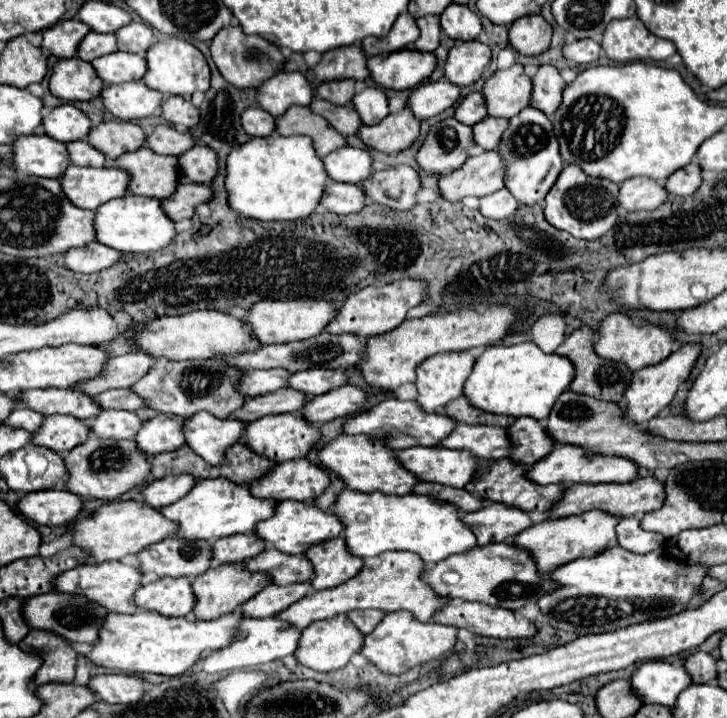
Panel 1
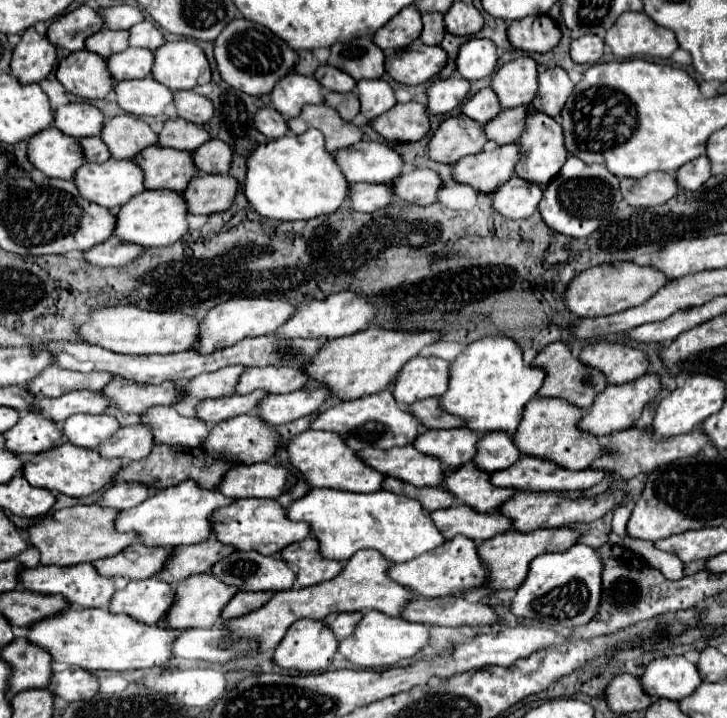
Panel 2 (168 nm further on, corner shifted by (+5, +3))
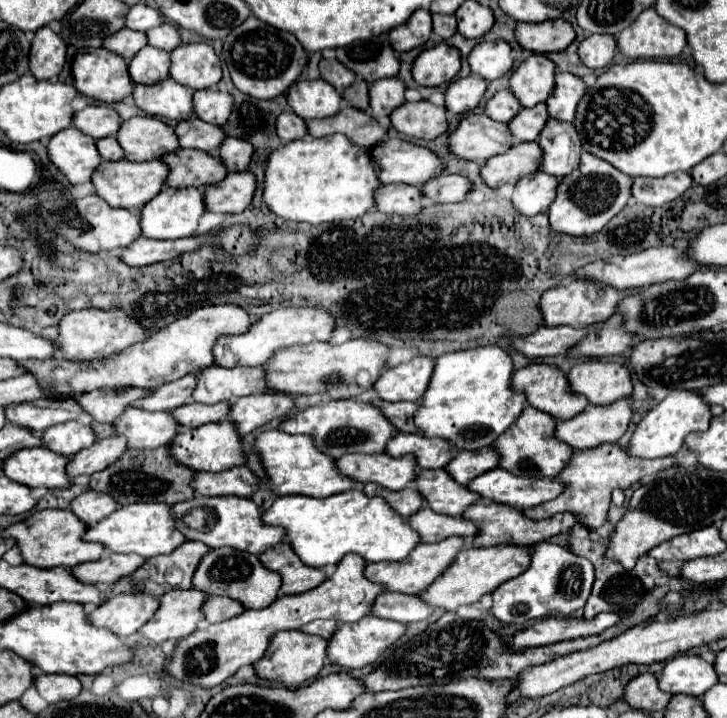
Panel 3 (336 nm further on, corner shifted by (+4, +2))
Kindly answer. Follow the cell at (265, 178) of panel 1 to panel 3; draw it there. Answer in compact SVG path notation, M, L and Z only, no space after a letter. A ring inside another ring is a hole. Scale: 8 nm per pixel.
M344 134L324 138L308 136L308 140L294 140L270 154L264 202L274 214L294 222L340 222L360 218L372 210L380 186L366 148L350 142Z

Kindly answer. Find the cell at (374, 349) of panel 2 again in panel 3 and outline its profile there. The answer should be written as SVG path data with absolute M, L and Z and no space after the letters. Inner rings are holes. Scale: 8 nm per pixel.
M366 338L348 340L338 346L330 346L328 342L312 342L312 344L300 344L300 346L296 344L296 346L280 348L268 358L264 366L266 388L270 392L280 392L288 396L326 392L334 400L352 398L372 388L372 384L386 368L384 366L386 356L388 356L388 348L384 344Z

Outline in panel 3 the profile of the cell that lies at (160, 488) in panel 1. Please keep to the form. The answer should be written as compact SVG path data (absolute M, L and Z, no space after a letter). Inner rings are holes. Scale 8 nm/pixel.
M88 490L70 502L70 510L88 526L94 526L106 518L106 514L112 514L114 508L120 508L114 498L108 498L106 494L98 494L94 490Z

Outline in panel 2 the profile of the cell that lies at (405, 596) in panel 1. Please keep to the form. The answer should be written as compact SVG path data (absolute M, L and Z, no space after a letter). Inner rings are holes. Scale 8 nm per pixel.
M363 549L361 553L355 553L347 565L343 567L343 571L331 579L325 581L321 585L313 585L313 587L305 587L305 589L289 589L289 591L277 591L275 597L265 603L261 609L233 619L229 621L229 631L235 637L251 637L261 641L261 651L267 651L271 647L277 647L283 639L283 635L287 633L287 629L305 617L311 619L325 619L329 613L335 611L369 611L369 609L377 609L383 611L391 617L401 617L403 609L411 603L411 599L417 595L415 591L399 585L397 581L393 581L387 573L391 569L393 563L389 563L385 557L381 557L381 553L377 553L375 549Z

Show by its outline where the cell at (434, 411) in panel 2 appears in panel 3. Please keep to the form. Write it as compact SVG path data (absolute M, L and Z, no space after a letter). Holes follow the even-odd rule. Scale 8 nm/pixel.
M370 400L372 406L376 406L388 422L400 430L400 432L414 432L414 422L410 422L410 414L414 414L414 402L382 402L382 400Z

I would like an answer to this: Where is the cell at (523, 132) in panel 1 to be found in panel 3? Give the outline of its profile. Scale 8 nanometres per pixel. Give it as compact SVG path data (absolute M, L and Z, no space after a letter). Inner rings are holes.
M550 118L540 134L538 144L544 152L544 158L540 162L542 172L564 178L578 168L582 154L580 136L570 122L558 122Z

